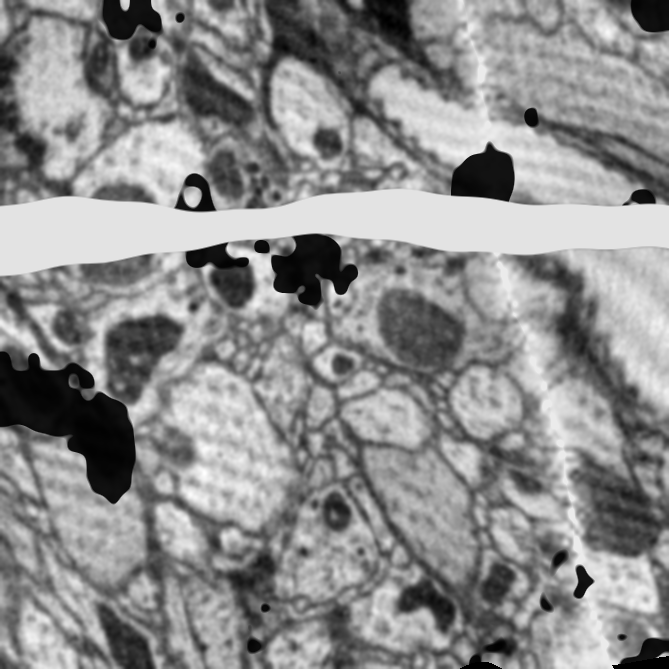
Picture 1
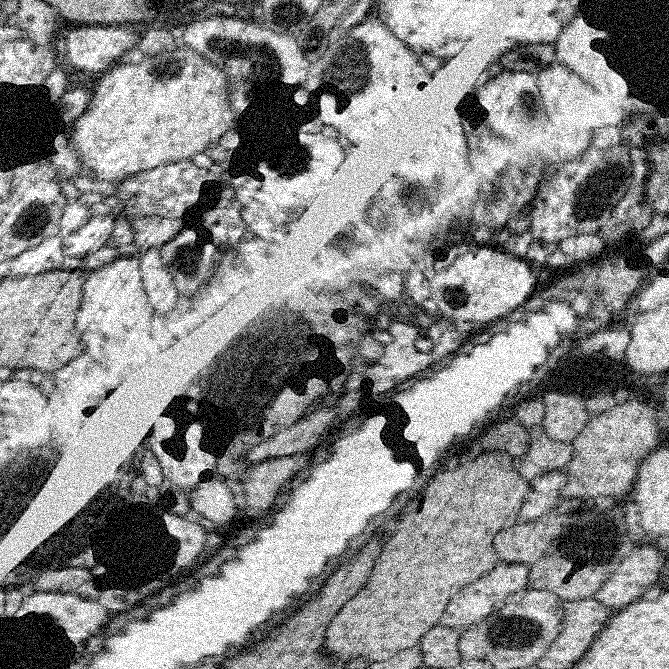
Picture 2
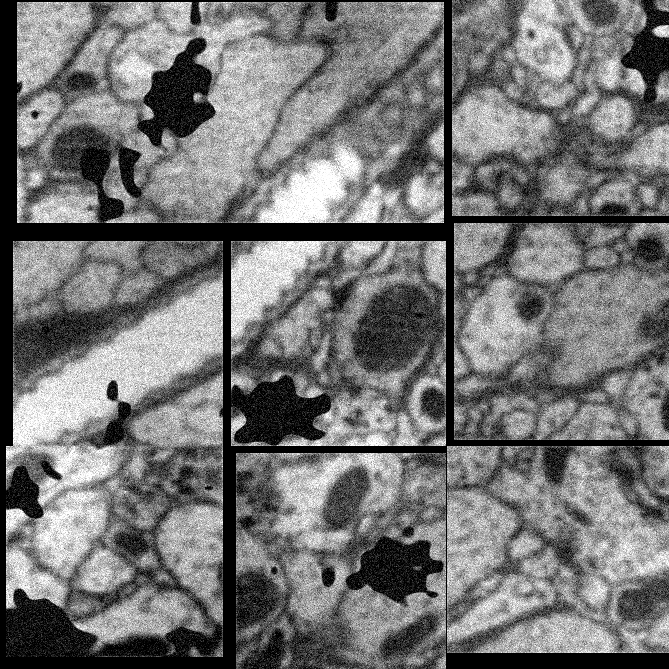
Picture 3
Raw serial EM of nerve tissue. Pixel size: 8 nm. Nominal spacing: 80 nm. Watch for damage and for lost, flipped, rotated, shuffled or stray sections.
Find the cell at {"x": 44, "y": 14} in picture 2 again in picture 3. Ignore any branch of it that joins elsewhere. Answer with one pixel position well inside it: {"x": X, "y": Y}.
{"x": 593, "y": 591}

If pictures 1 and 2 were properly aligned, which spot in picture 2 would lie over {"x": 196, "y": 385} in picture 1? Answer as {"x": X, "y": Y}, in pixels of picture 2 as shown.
{"x": 205, "y": 108}

